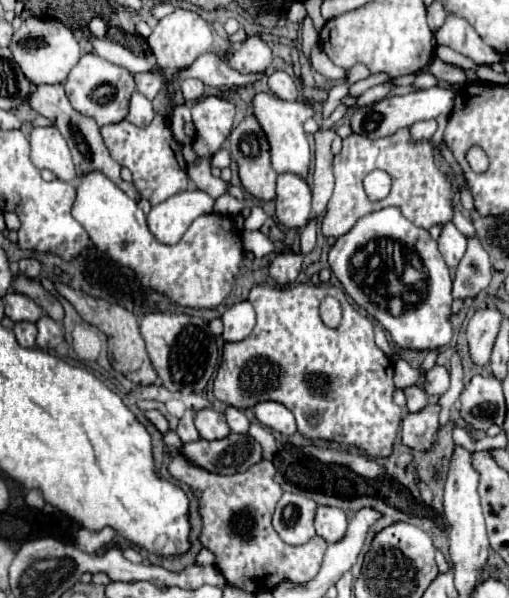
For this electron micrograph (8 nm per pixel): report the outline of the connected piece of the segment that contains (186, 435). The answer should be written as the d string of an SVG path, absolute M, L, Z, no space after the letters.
M187 410L187 412L183 414L183 418L179 420L179 428L177 428L177 434L179 434L179 438L181 438L183 442L195 442L195 440L201 438L193 422L195 422L195 412L193 412L193 410Z

